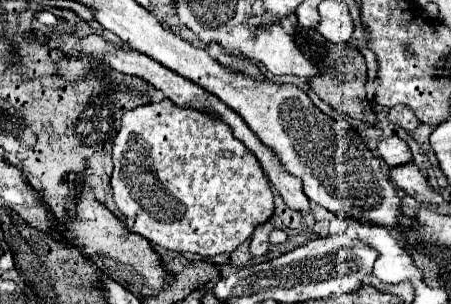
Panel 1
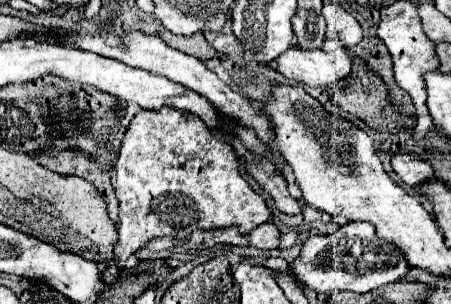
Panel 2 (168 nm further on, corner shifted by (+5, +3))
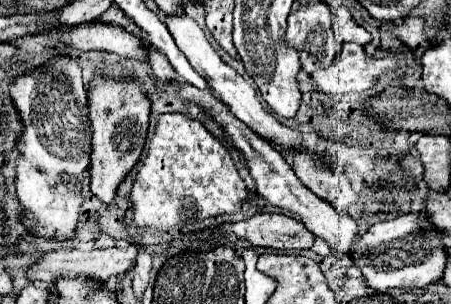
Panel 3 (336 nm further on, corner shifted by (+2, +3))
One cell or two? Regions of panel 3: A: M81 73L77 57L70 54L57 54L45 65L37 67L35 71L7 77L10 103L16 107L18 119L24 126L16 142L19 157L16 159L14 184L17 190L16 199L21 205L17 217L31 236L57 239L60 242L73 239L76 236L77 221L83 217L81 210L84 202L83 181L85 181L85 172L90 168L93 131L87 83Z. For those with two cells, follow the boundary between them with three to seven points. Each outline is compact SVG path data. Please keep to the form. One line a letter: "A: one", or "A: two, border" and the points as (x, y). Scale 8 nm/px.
A: one

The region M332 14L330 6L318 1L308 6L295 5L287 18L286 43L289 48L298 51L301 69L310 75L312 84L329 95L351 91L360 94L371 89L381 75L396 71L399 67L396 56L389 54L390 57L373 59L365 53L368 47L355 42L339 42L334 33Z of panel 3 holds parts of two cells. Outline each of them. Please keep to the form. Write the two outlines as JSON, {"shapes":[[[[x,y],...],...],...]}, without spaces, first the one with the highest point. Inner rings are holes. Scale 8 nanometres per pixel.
{"shapes":[[[[318,1],[318,3],[310,3],[308,6],[295,5],[287,18],[286,43],[289,48],[298,51],[301,69],[307,75],[311,76],[319,70],[328,69],[339,54],[342,42],[339,42],[334,33],[332,14],[333,9],[330,6]]],[[[355,42],[342,43],[339,54],[337,54],[332,66],[328,69],[322,69],[310,76],[310,82],[318,86],[323,93],[351,93],[360,94],[371,89],[375,85],[375,81],[385,75],[392,73],[399,67],[398,58],[389,54],[390,57],[383,57],[383,59],[373,59],[369,57],[365,51],[368,47]]]]}

